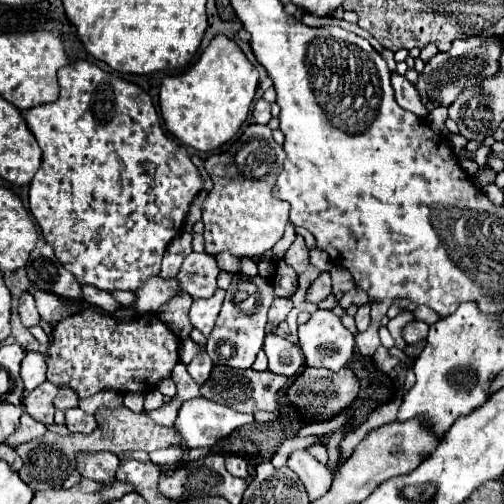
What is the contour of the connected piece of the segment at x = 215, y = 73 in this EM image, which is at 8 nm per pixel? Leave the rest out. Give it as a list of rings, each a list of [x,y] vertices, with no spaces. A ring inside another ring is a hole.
[[[216,35],[200,59],[182,75],[170,75],[160,85],[160,111],[164,125],[182,143],[198,151],[214,151],[230,141],[246,121],[258,87],[258,69],[226,35]]]

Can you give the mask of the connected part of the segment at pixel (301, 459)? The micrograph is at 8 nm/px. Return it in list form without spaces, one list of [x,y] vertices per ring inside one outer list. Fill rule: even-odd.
[[[308,449],[292,451],[286,465],[300,477],[300,481],[304,481],[310,501],[322,497],[330,489],[332,473],[328,471],[326,465],[322,465],[318,459],[314,459],[308,453]]]

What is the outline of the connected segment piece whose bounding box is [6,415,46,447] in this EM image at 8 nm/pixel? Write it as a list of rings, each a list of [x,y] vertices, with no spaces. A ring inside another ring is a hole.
[[[22,415],[22,423],[20,423],[20,429],[16,429],[8,439],[6,443],[16,447],[20,443],[26,443],[26,441],[32,441],[32,439],[38,439],[38,437],[44,437],[46,433],[46,425],[34,421],[30,415]]]

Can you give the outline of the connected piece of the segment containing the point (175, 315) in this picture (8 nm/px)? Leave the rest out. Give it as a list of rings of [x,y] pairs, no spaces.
[[[180,293],[176,295],[176,299],[168,301],[164,307],[160,307],[158,311],[158,317],[168,323],[168,327],[172,327],[172,331],[176,331],[176,335],[180,339],[188,337],[192,325],[190,325],[190,319],[188,319],[188,311],[190,311],[190,305],[192,305],[192,297],[188,293]]]

